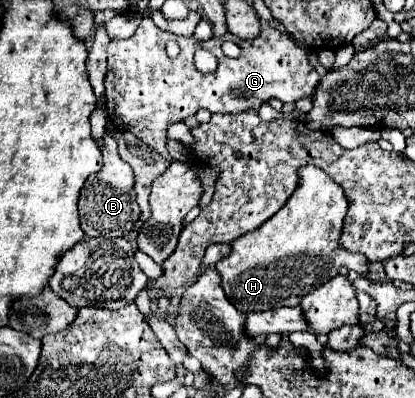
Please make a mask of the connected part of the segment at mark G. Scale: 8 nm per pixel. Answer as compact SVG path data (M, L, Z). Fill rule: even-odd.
M144 17L130 39L112 39L108 43L108 73L104 77L108 119L116 129L134 133L164 159L174 161L166 151L166 129L172 123L184 123L188 117L196 115L198 109L234 115L248 109L260 109L260 105L268 103L270 99L294 103L302 97L310 97L320 77L310 65L308 57L317 51L298 45L290 35L284 35L268 25L252 41L236 39L232 33L198 41L194 35L178 37L166 33L148 17ZM224 41L236 43L242 49L240 57L226 57L220 47ZM200 47L212 51L220 59L220 65L214 73L202 75L194 67L192 57Z

